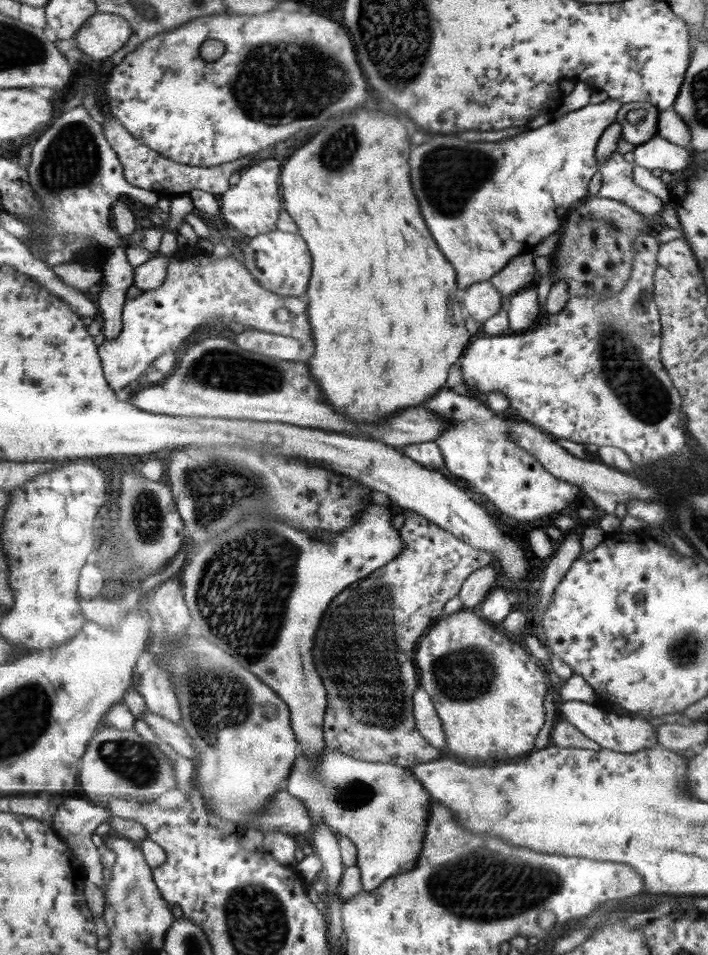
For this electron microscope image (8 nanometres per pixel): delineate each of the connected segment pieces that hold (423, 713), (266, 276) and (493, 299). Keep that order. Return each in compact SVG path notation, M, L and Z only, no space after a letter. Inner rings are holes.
M422 688L414 692L413 715L420 734L434 748L446 748L446 736L444 736L440 718L430 702L430 696Z
M280 229L255 236L244 248L245 267L262 288L280 296L299 297L307 294L312 272L312 257L306 241L296 232Z
M490 281L471 284L460 298L466 312L480 324L498 314L503 306L501 294Z

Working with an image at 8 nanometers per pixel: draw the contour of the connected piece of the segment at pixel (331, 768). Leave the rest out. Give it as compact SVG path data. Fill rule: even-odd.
M326 746L317 761L300 752L292 763L283 789L305 804L314 825L326 823L339 838L349 838L356 845L362 890L376 890L384 879L416 866L428 826L429 802L433 799L424 785L416 780L410 768L388 762L358 760Z

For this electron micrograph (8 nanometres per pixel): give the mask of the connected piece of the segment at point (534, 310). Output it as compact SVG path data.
M526 286L508 301L510 333L518 334L539 322L542 312L537 299L537 287Z

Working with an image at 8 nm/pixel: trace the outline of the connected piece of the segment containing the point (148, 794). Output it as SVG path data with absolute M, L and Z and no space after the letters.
M102 727L90 739L86 752L83 754L82 770L80 772L80 784L84 792L88 794L88 801L95 804L108 802L115 798L125 798L136 802L152 802L160 798L165 792L177 788L178 783L174 776L173 763L168 759L170 752L161 751L154 743L147 742L136 733L135 729L116 730L115 728Z

